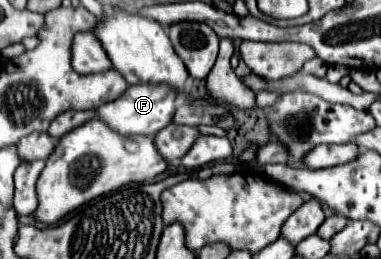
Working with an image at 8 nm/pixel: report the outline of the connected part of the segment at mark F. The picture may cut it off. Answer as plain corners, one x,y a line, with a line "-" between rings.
129,85
127,91
103,107
95,109
95,117
103,119
119,135
155,135
171,123
175,113
177,91
167,85

